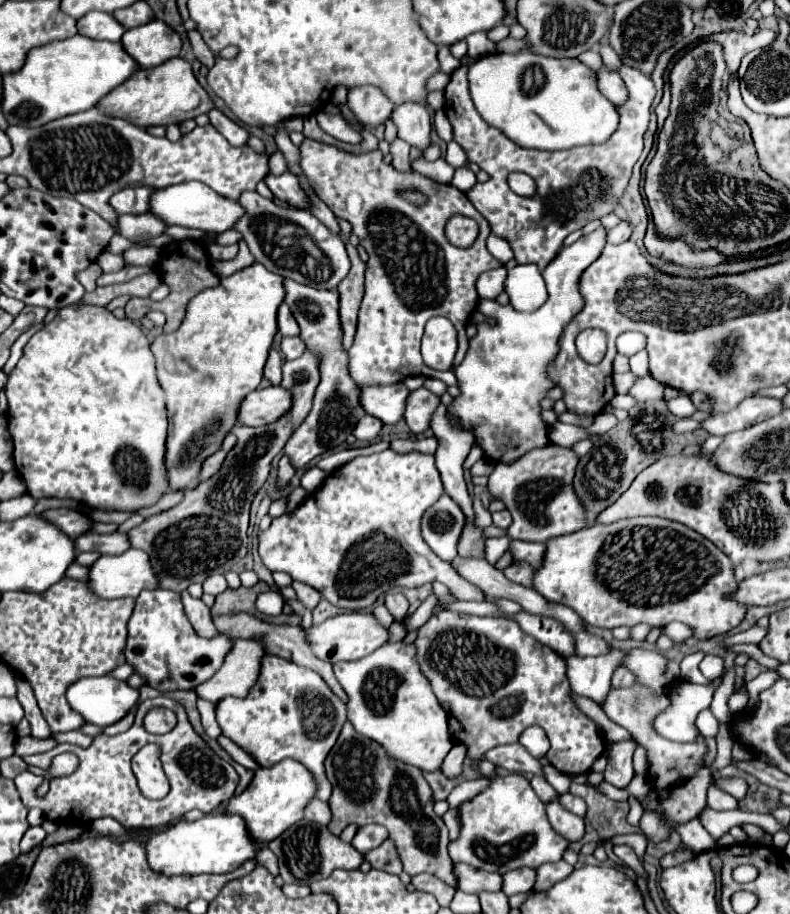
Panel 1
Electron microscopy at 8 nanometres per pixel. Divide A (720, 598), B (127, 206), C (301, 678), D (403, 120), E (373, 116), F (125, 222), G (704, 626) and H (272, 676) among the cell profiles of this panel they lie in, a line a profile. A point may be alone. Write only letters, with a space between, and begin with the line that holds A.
A G
B
C H
D
E
F

